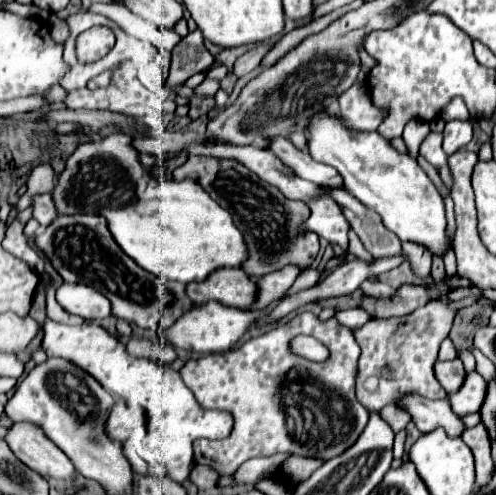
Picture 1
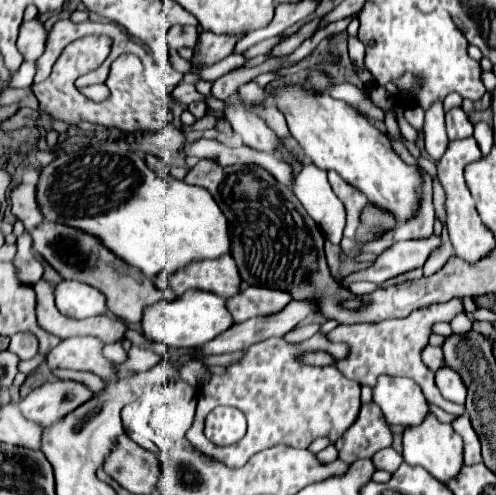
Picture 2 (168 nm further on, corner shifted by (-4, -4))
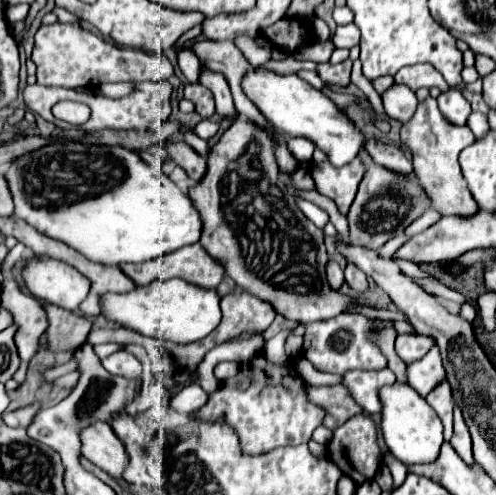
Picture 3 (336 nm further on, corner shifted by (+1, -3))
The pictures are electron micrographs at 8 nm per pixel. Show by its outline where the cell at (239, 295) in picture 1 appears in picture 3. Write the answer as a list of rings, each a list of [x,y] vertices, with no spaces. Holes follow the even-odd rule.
[[[194,243],[194,245],[188,245],[188,247],[182,247],[170,255],[162,255],[158,259],[152,259],[152,261],[146,261],[146,263],[138,263],[138,265],[132,265],[132,263],[124,263],[122,265],[122,271],[136,283],[136,285],[150,285],[152,281],[158,281],[158,279],[184,279],[192,285],[198,285],[198,287],[206,287],[206,289],[216,289],[226,271],[222,271],[222,263],[218,263],[218,259],[214,259],[204,247],[200,247],[200,243]]]

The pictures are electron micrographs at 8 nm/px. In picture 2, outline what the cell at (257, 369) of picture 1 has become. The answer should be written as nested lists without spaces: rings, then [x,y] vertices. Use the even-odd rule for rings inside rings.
[[[315,334],[301,344],[287,344],[283,338],[269,338],[253,344],[241,362],[229,366],[223,376],[211,376],[211,380],[201,386],[195,420],[187,432],[187,440],[199,448],[199,452],[227,464],[229,468],[239,468],[253,454],[277,444],[307,448],[319,436],[327,436],[331,442],[337,442],[359,414],[361,388],[357,382],[347,380],[335,364],[309,366],[299,362],[297,354],[303,352],[327,352],[333,358],[343,358],[347,356],[347,346],[333,344],[323,334]],[[217,406],[235,406],[247,418],[247,434],[231,446],[217,446],[203,434],[205,416]]]

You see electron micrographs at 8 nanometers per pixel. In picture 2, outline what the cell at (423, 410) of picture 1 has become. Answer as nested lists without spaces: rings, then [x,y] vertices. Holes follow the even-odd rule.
[[[379,376],[373,386],[373,402],[381,408],[389,424],[419,424],[429,412],[421,388],[409,378]]]

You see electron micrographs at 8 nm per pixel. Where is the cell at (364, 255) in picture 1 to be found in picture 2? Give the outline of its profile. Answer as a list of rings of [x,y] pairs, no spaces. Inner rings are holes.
[[[329,170],[329,184],[331,184],[333,192],[339,196],[339,200],[345,204],[345,210],[347,210],[345,236],[353,240],[355,230],[359,226],[359,214],[361,214],[361,208],[367,204],[367,198],[363,196],[363,192],[359,192],[359,188],[345,182],[335,170]]]

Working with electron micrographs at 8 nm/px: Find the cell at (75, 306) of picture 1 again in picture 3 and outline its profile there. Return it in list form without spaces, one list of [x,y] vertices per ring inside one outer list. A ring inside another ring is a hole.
[[[32,259],[24,267],[24,281],[30,293],[58,307],[78,311],[90,293],[90,281],[74,267],[56,259]]]

